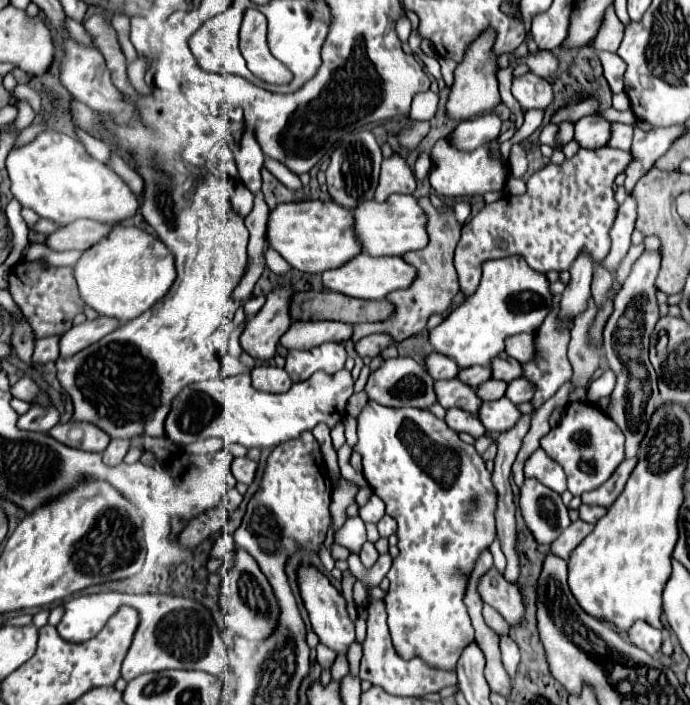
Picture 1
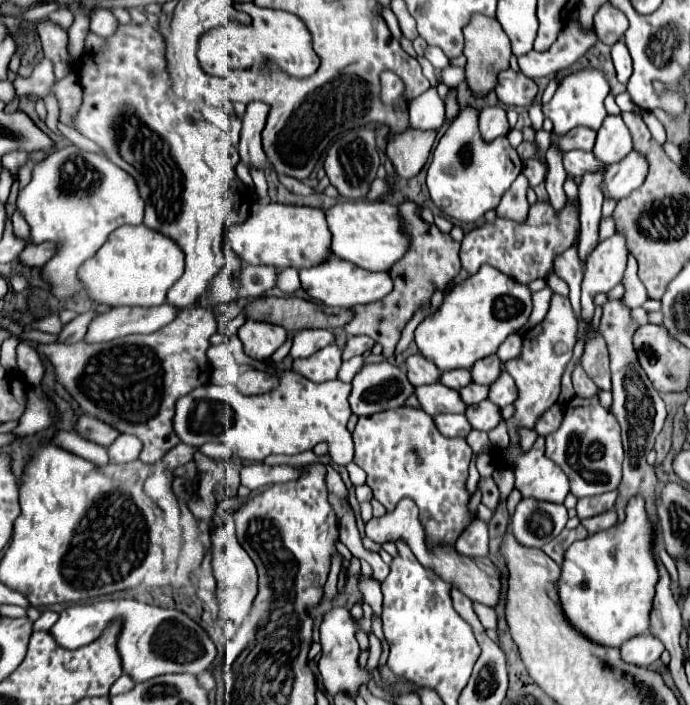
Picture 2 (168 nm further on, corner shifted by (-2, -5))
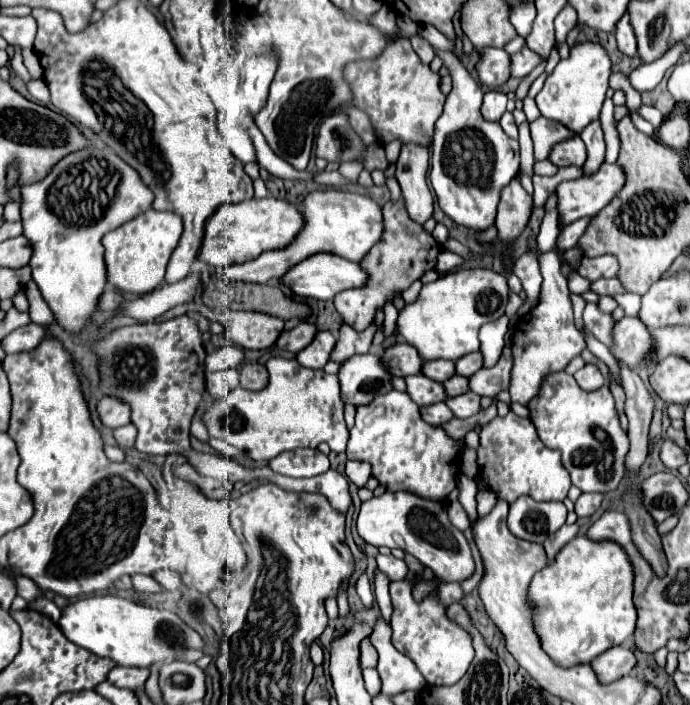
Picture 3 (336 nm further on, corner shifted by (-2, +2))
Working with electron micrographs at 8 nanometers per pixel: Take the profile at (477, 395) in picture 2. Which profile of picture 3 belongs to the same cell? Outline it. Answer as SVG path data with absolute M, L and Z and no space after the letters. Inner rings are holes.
M453 376L451 380L445 380L443 386L447 388L449 396L459 396L459 394L465 394L469 390L469 378L465 378L465 376Z

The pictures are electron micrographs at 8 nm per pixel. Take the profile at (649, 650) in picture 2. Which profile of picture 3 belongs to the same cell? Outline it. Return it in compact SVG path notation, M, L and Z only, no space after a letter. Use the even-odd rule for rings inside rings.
M615 646L599 654L591 662L591 666L595 668L595 674L599 676L599 682L611 682L611 680L617 680L619 676L627 676L637 666L637 658L631 648Z

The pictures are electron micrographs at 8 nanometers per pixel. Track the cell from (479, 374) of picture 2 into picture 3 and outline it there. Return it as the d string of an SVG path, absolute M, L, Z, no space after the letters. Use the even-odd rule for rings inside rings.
M481 352L467 354L461 360L457 360L455 366L457 366L457 374L461 374L461 376L473 376L477 370L483 368L483 354Z

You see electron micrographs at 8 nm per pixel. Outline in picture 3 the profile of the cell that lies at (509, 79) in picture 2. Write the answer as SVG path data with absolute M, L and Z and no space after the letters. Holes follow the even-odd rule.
M487 48L477 66L479 80L491 90L505 86L511 78L511 56L499 48Z

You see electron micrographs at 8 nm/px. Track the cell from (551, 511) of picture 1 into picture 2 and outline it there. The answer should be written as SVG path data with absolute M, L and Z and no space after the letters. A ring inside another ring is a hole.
M521 499L511 517L511 531L521 545L543 547L565 529L565 523L567 509L563 505Z

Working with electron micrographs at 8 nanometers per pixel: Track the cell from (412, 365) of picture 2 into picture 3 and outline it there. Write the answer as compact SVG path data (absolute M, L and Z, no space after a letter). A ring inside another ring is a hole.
M399 342L387 348L383 354L383 364L387 364L387 370L393 376L413 376L423 372L423 358L407 342Z

